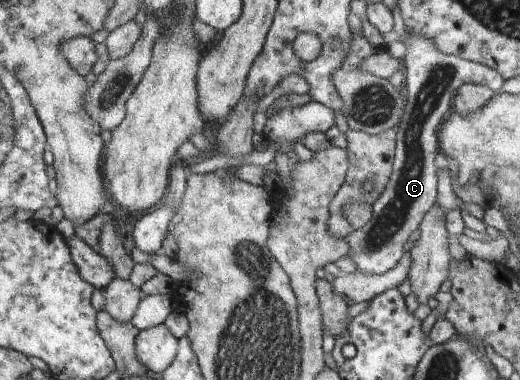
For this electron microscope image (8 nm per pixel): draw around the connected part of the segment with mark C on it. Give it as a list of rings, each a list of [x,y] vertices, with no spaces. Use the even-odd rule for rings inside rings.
[[[408,31],[406,43],[406,54],[403,57],[404,75],[406,77],[407,104],[402,121],[397,128],[397,145],[394,156],[393,174],[383,194],[373,201],[374,217],[360,229],[354,230],[346,239],[350,244],[350,257],[361,272],[372,274],[383,274],[394,269],[400,260],[405,256],[406,243],[410,241],[414,229],[419,229],[422,223],[422,216],[429,211],[429,207],[436,199],[436,167],[434,167],[434,155],[436,151],[436,127],[442,121],[442,113],[450,109],[450,99],[456,95],[457,89],[463,83],[472,82],[488,87],[492,91],[498,91],[503,84],[503,78],[496,69],[476,63],[454,54],[442,53],[429,39],[422,35]]]

